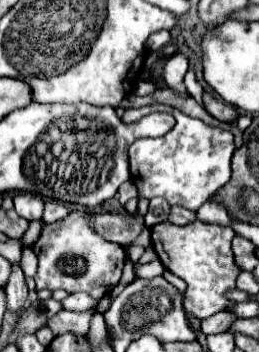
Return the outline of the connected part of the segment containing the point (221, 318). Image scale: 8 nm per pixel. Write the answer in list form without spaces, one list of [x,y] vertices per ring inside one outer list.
[[[229,311],[215,313],[215,315],[207,317],[207,319],[201,323],[201,331],[203,331],[205,335],[229,331],[229,327],[233,325],[233,321],[235,321],[235,319],[237,319],[237,315],[233,315],[233,313],[229,313]]]

